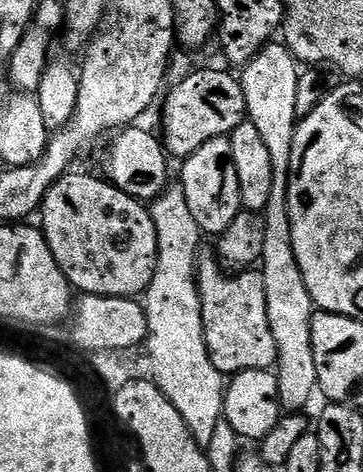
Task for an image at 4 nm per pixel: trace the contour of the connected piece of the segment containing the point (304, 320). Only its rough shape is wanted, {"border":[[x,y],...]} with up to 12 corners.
{"border":[[271,42],[240,79],[272,154],[260,271],[285,413],[318,390],[316,309],[292,250],[299,61]]}

